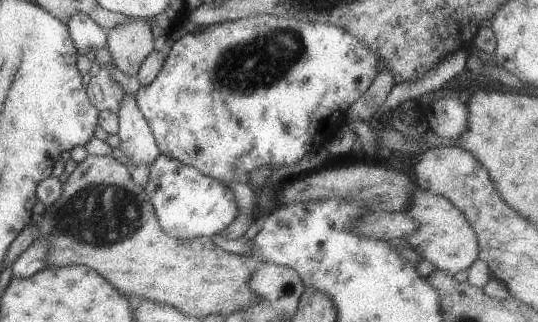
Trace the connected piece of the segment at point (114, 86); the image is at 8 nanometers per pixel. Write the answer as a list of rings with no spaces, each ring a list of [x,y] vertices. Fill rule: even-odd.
[[[99,69],[90,78],[85,88],[88,101],[97,111],[106,110],[117,113],[123,99],[123,89],[116,81],[108,77],[106,69]]]

